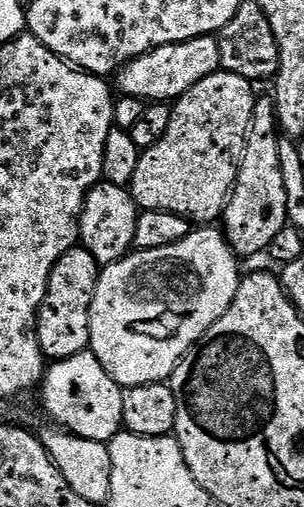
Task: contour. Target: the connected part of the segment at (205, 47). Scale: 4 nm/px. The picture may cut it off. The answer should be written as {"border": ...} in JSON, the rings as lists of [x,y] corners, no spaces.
{"border":[[[206,36],[192,38],[186,42],[176,42],[155,48],[143,56],[133,58],[121,67],[115,75],[116,89],[126,98],[139,98],[146,103],[168,102],[182,98],[199,80],[207,80],[207,76],[221,70],[221,56],[217,38]]]}

